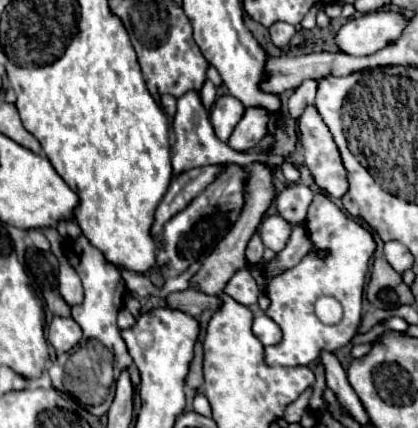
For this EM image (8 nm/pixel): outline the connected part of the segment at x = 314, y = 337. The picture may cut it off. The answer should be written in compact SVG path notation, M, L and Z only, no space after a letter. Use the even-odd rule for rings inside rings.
M326 193L314 195L306 217L306 231L312 239L312 251L296 267L288 269L288 273L274 277L266 287L266 295L272 301L266 315L276 321L284 333L278 345L266 347L268 365L312 365L322 351L334 353L348 345L360 325L368 263L376 251L374 237L358 221L348 217ZM320 295L330 295L340 301L344 317L338 325L324 325L316 317L314 303Z

